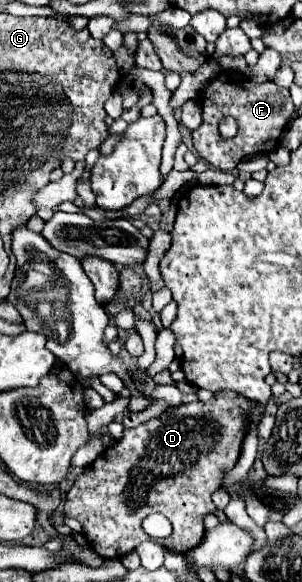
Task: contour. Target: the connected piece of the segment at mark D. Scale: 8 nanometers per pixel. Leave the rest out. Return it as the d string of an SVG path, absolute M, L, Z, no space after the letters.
M224 391L216 393L208 403L196 401L178 405L156 419L150 419L134 429L126 429L122 441L116 441L104 449L102 455L90 467L86 467L82 475L78 475L66 495L68 499L64 503L64 513L82 523L90 547L104 559L120 559L134 551L142 541L148 541L150 535L144 533L142 521L150 513L164 513L174 527L174 533L168 539L158 539L158 543L168 551L188 553L204 537L204 517L216 511L210 497L220 489L222 471L230 471L240 457L250 407L252 403L248 399Z

